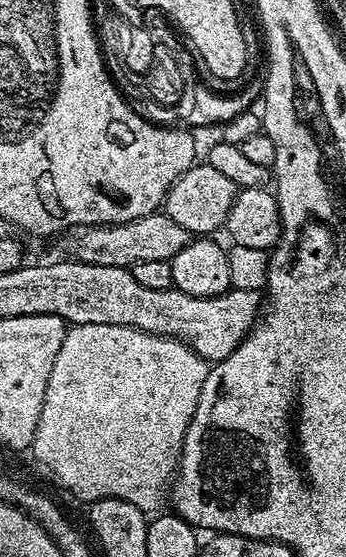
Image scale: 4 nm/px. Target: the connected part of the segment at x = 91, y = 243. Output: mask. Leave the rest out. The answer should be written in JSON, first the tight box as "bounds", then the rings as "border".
{"bounds":[60,211,191,269],"border":[[[164,211],[148,213],[134,221],[127,223],[115,223],[114,225],[75,225],[72,229],[65,230],[60,238],[61,249],[66,258],[70,261],[82,261],[88,265],[102,265],[103,267],[119,267],[129,269],[138,261],[143,263],[154,259],[160,261],[172,261],[173,257],[183,249],[190,241],[191,235],[175,219],[171,219]]]}

